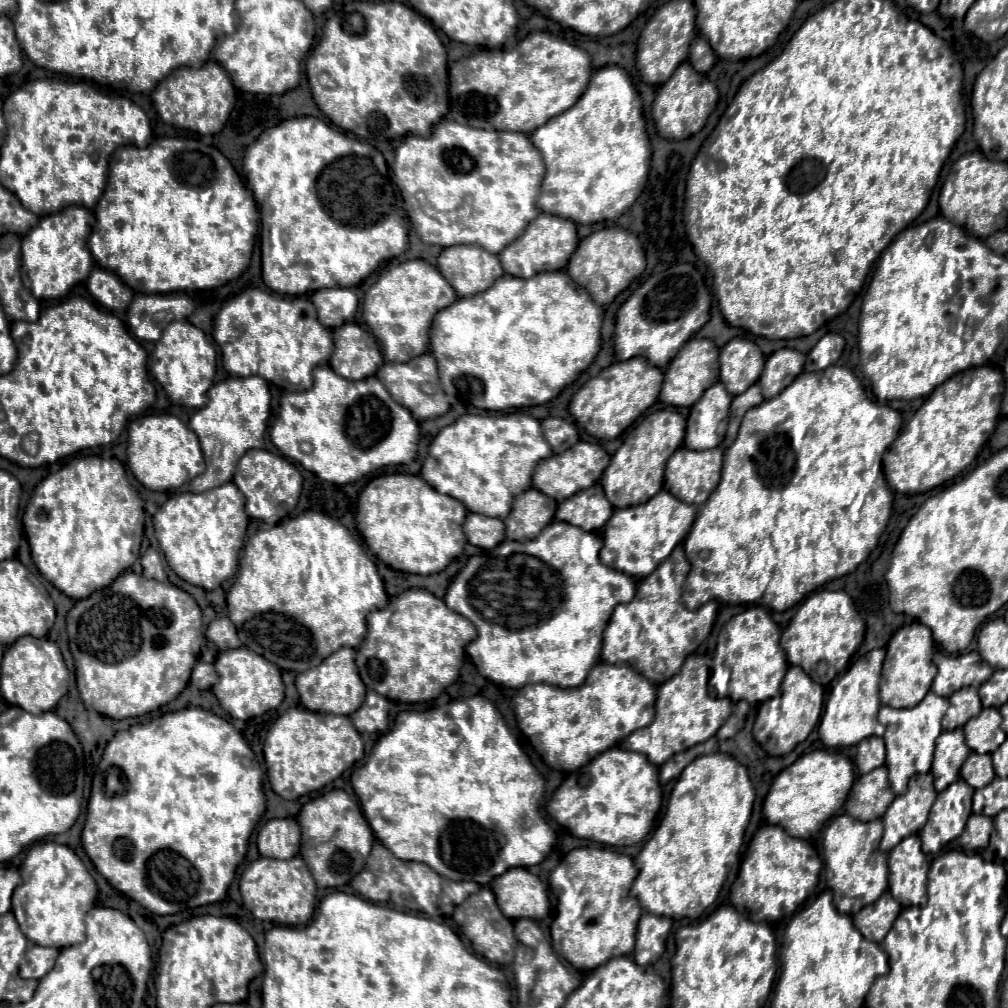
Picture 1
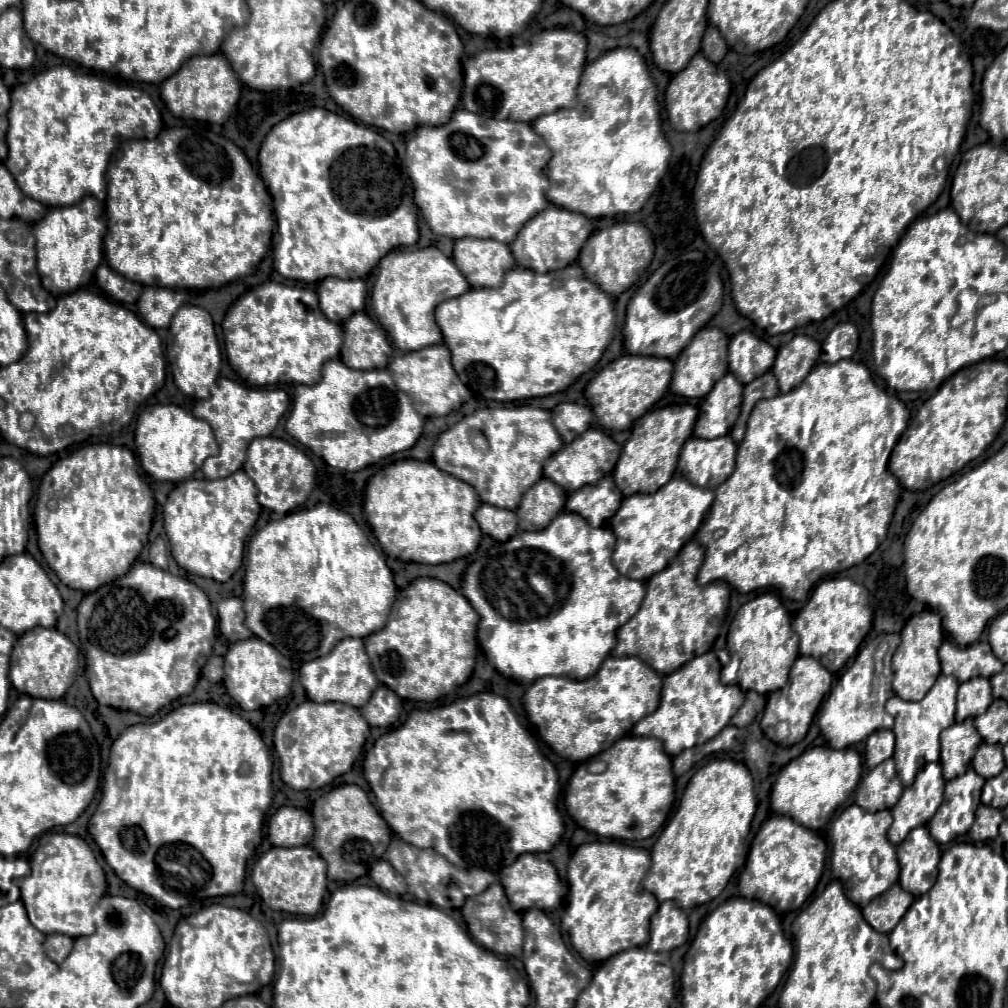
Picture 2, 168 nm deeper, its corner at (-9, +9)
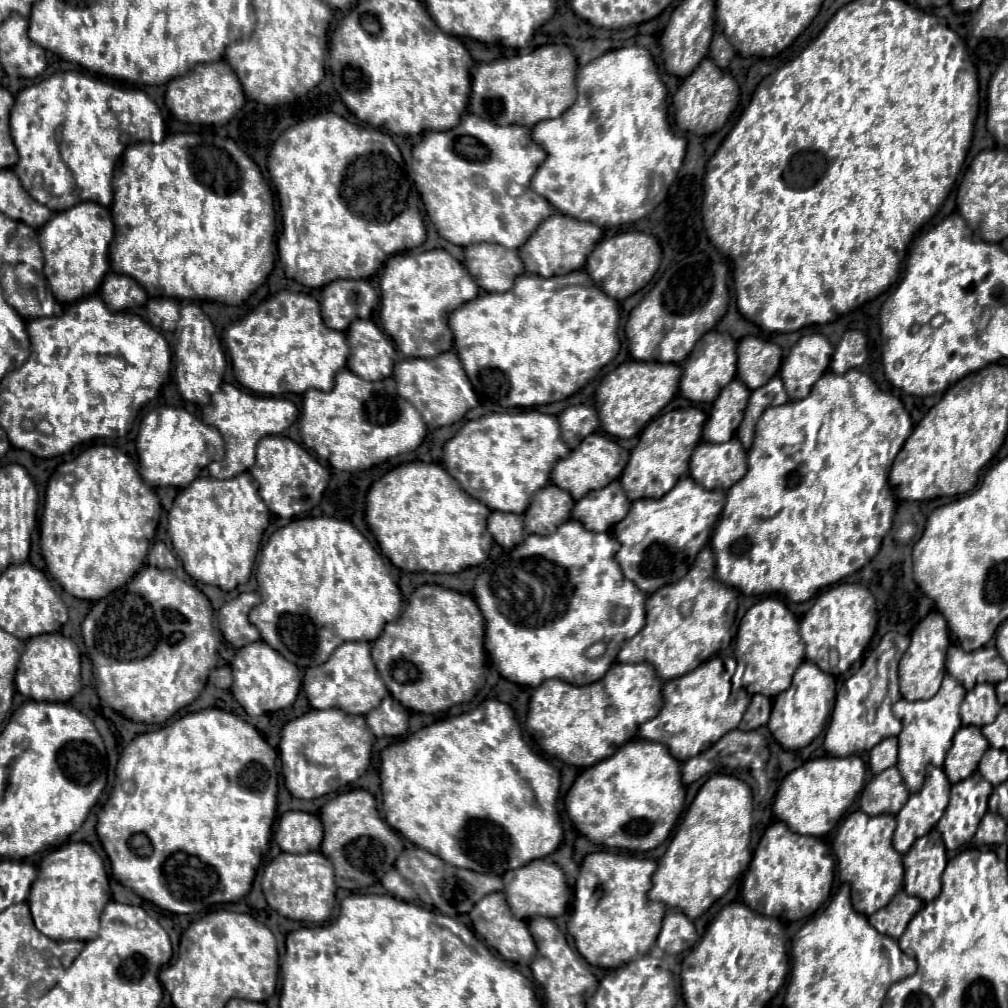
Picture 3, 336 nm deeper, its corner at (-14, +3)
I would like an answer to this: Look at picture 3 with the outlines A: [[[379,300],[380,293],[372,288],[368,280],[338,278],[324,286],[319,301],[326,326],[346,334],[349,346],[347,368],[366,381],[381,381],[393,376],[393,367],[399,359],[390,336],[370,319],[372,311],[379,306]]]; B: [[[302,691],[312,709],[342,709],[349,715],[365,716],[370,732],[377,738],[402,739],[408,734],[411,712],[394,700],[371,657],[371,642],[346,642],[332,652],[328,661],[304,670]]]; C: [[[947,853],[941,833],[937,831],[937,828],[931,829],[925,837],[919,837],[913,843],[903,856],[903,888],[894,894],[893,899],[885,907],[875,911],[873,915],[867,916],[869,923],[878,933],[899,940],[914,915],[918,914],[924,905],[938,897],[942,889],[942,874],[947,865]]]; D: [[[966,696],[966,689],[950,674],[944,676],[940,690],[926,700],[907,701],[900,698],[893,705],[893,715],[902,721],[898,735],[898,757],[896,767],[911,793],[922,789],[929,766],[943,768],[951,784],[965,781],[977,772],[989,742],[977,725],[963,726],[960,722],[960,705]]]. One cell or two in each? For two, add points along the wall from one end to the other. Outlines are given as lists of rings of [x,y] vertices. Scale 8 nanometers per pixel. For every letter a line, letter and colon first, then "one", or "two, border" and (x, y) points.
A: two, border (369, 319), (356, 319), (345, 332)
B: two, border (389, 694), (380, 704), (364, 715)
C: two, border (903, 887), (911, 896), (916, 896), (924, 904)
D: two, border (963, 726), (952, 737), (951, 744), (942, 763), (943, 767)

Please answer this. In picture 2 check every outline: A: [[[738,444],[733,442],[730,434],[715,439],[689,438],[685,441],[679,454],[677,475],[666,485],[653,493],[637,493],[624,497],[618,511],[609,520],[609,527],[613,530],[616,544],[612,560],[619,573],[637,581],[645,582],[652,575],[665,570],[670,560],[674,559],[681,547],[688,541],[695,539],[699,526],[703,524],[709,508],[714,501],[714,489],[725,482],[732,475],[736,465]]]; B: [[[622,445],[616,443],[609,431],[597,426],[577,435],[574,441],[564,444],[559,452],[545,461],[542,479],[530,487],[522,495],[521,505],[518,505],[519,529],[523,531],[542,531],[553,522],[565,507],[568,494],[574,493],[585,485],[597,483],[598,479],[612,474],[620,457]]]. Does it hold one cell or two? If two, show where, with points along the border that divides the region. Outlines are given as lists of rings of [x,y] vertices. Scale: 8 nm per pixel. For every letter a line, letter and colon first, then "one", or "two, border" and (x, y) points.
A: two, border (678, 474), (693, 484), (705, 486), (713, 490)
B: two, border (543, 476), (556, 482), (568, 493)

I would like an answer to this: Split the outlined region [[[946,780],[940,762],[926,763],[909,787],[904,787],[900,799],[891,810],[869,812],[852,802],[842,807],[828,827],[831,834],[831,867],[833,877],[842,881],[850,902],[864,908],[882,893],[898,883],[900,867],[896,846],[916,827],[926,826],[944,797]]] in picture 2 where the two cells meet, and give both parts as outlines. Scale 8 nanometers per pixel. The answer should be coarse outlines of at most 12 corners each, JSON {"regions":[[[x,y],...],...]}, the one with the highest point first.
{"regions":[[[940,762],[926,763],[890,810],[898,846],[944,797]],[[852,802],[828,827],[833,877],[864,908],[898,883],[890,810]]]}

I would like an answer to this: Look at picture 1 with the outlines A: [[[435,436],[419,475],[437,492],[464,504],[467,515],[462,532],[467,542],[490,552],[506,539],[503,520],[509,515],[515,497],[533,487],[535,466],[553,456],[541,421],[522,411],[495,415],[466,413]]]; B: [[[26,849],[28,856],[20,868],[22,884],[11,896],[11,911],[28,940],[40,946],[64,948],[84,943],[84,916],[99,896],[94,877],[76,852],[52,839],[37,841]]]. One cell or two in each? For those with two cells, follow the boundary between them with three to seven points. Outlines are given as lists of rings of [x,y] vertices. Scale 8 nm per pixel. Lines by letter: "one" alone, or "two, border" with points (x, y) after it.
A: two, border (467, 513), (474, 511), (491, 517), (499, 517), (502, 520)
B: one

